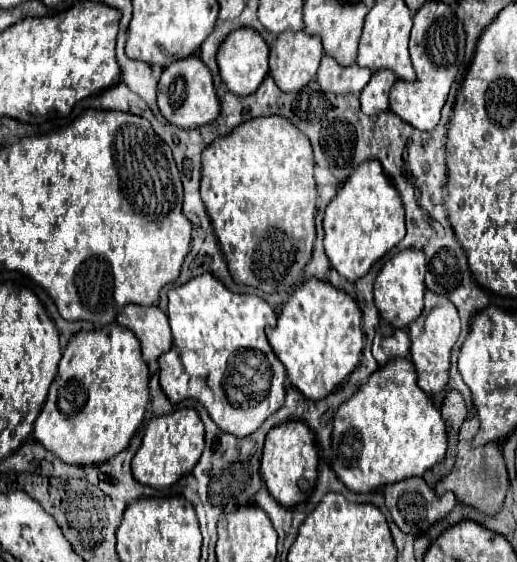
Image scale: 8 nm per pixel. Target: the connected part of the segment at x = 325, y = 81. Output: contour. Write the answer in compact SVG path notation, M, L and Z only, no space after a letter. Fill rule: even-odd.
M330 55L322 57L318 69L318 85L322 87L322 91L330 93L360 93L370 81L370 77L370 69L364 69L356 63L350 67L342 67Z

